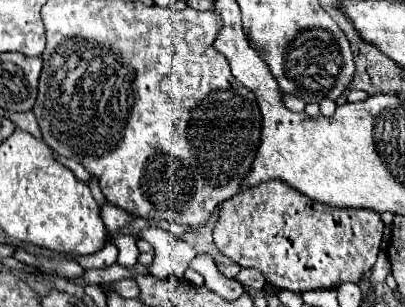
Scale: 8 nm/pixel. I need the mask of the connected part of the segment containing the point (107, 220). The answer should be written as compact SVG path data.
M105 201L103 207L101 207L101 217L103 217L103 223L105 223L107 231L111 231L113 235L117 235L123 225L127 225L129 221L135 219L133 215L125 213L123 209L119 209L119 207L115 207L115 205L107 203L107 201Z

